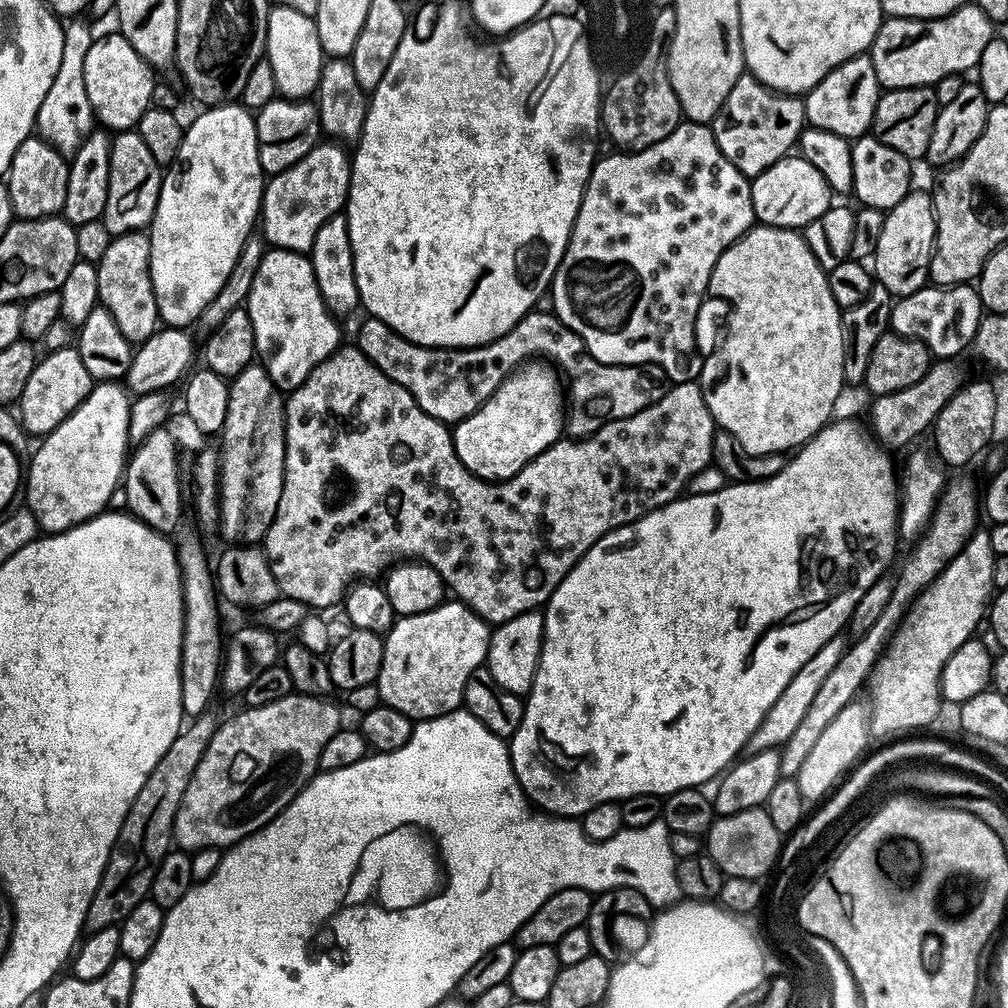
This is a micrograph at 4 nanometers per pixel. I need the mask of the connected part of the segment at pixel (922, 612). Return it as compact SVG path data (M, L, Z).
M977 530L932 585L913 600L866 685L866 692L872 695L870 711L875 735L896 738L935 722L942 705L940 671L962 642L973 639L972 631L985 619L994 595L995 561L990 534Z

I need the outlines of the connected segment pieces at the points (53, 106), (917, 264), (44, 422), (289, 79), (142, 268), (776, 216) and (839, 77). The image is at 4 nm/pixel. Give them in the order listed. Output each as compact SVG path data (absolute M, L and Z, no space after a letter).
M72 18L64 24L64 45L62 63L58 75L39 107L36 128L41 139L47 140L65 156L72 156L83 144L85 138L96 128L96 119L86 93L86 54L94 39L94 31L84 18Z
M911 191L898 202L898 206L887 209L882 222L882 235L878 237L878 250L870 258L870 268L874 273L875 283L886 286L893 298L909 296L929 283L932 251L936 249L936 211L932 205L932 197L927 192Z
M75 346L49 351L45 356L45 360L44 357L37 359L18 399L18 419L25 432L36 438L43 438L55 430L82 403L86 394L90 394L94 383Z
M277 3L269 7L266 22L266 59L274 70L276 91L281 97L290 100L303 100L311 97L322 78L325 55L322 42L313 17L292 10L290 6Z
M147 231L127 232L112 237L106 254L95 261L98 270L98 294L100 304L114 314L122 334L134 346L149 340L161 323L160 311L156 305L156 295L150 272L150 242Z
M789 154L782 157L778 162L774 162L774 166L762 170L762 174L751 177L751 182L752 201L757 221L775 228L803 230L807 224L814 222L814 218L818 218L818 214L826 214L826 210L833 207L834 204L834 200L832 200L834 193L826 182L826 178L822 178L822 170L818 170L818 166L810 166L810 162L806 162L806 158L799 154Z
M871 55L855 56L830 70L830 74L803 97L804 119L811 127L830 130L830 134L838 134L851 142L871 129L881 91Z

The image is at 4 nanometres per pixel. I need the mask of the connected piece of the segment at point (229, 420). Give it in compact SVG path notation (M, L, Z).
M259 362L247 364L238 375L231 377L228 385L226 422L222 429L224 448L219 449L218 532L233 545L252 546L263 541L266 530L270 530L270 522L274 522L284 481L285 399L285 393L276 387Z

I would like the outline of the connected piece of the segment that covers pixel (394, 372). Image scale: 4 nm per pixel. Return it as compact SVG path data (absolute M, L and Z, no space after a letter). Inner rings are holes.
M533 310L531 312L527 312L527 314L525 314L525 316L523 316L522 319L510 329L510 331L508 331L506 334L502 334L502 338L498 338L494 342L483 344L477 348L419 348L419 346L417 346L417 344L414 342L410 342L406 338L399 336L394 330L390 330L390 326L386 326L386 322L382 322L381 320L373 320L371 318L364 318L364 321L361 322L360 329L358 329L356 332L356 340L354 340L354 344L355 347L358 347L362 350L362 354L366 354L366 358L370 358L370 362L374 362L374 366L378 366L378 370L382 370L382 374L386 374L386 378L390 378L394 382L398 382L398 386L402 386L406 390L410 390L410 394L414 399L416 399L418 406L422 406L422 410L426 414L430 414L434 418L438 418L442 421L442 423L449 426L455 426L458 421L466 419L470 414L474 414L474 410L478 410L480 407L482 407L483 404L495 394L500 383L502 383L504 379L509 376L509 374L516 371L521 364L533 359L534 354L543 354L566 377L567 399L571 401L571 403L572 400L574 403L576 403L576 424L569 423L566 428L567 435L572 438L592 436L602 426L606 426L615 420L630 418L634 414L638 414L638 410L642 410L646 406L650 406L658 398L662 398L664 396L666 391L665 385L660 385L659 382L656 381L650 373L648 373L651 371L645 370L643 367L635 364L603 364L602 362L598 362L598 358L594 358L586 350L586 346L582 342L582 338L577 332L566 327L564 323L561 322L561 320L559 320L558 317L555 316L551 311L540 311L541 310Z

